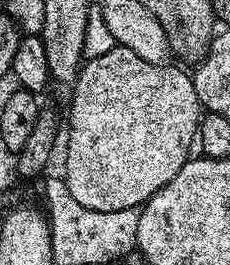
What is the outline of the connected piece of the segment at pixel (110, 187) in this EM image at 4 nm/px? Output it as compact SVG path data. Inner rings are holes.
M117 46L108 50L108 54L100 54L100 58L92 58L83 63L78 74L78 81L72 86L74 97L70 100L70 137L66 140L66 172L64 172L64 179L68 190L71 191L72 198L80 202L82 206L98 211L141 209L142 205L151 200L160 189L168 186L168 182L172 182L172 178L176 178L176 174L180 174L180 166L184 166L186 161L191 159L190 147L192 149L195 147L198 122L204 115L204 109L196 94L193 75L189 71L181 72L172 65L173 63L170 62L164 64L144 62L144 58L140 58L140 54L132 54L132 50Z

